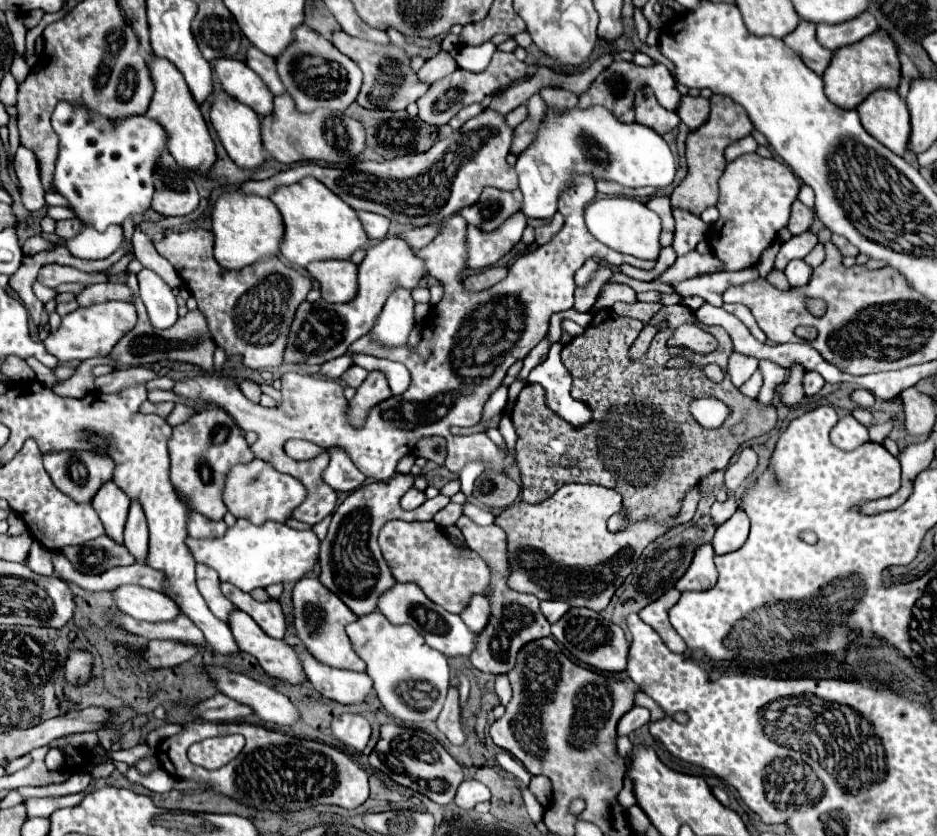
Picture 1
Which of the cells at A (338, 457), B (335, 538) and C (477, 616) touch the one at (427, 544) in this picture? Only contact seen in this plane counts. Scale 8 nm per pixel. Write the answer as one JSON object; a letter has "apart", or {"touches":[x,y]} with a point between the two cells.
{"A":"apart","B":{"touches":[379,545]},"C":{"touches":[471,599]}}

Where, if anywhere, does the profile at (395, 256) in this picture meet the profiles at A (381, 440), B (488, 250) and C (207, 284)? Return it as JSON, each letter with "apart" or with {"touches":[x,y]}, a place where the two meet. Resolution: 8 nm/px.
{"A":{"touches":[423,261]},"B":"apart","C":{"touches":[288,333]}}

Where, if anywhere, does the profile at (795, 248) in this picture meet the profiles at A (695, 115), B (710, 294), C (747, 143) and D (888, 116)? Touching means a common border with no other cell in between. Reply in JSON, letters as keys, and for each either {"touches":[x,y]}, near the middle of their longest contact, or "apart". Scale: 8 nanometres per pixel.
{"A":"apart","B":"apart","C":"apart","D":"apart"}

